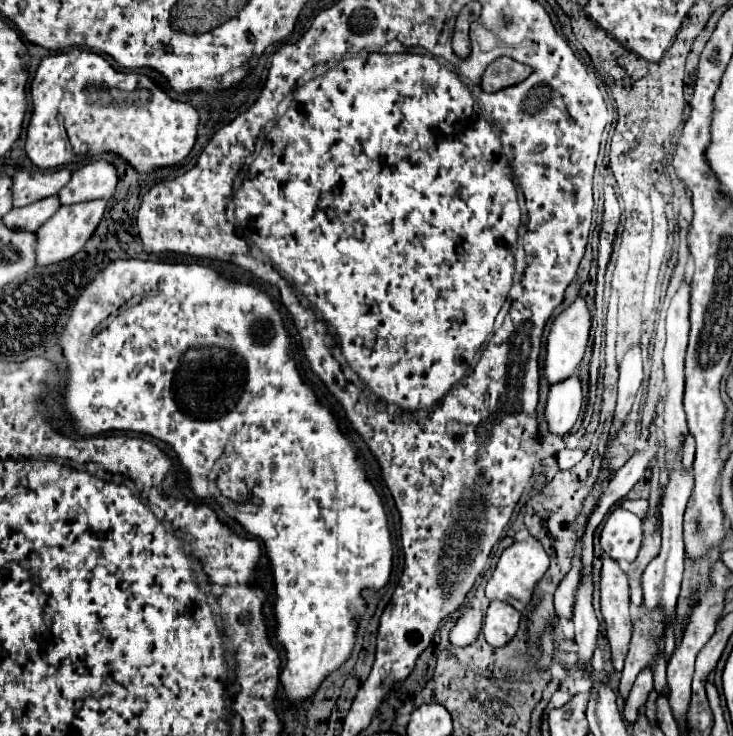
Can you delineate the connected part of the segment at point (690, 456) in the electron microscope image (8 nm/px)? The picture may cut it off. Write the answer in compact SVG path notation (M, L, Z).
M688 435L685 439L682 463L685 471L689 471L692 468L695 459L696 444L692 435Z

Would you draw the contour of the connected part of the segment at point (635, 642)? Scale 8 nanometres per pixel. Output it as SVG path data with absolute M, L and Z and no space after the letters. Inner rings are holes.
M640 607L638 617L634 621L634 633L632 633L632 643L630 651L626 657L626 665L622 671L622 681L618 687L618 693L622 699L630 695L630 687L634 684L636 675L646 667L654 665L654 687L658 695L664 693L666 689L666 659L656 657L656 639L662 635L662 615L660 611L646 611Z

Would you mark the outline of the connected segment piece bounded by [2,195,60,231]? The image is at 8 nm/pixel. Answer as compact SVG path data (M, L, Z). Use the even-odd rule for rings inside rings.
M54 195L50 199L40 199L38 203L32 203L26 207L16 207L6 217L2 217L2 221L10 229L38 231L58 209L60 209L60 203L58 203L58 197Z

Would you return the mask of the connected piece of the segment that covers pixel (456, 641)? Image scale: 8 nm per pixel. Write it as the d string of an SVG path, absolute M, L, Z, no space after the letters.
M468 609L452 627L450 643L454 647L466 647L478 639L480 629L482 629L482 611Z

